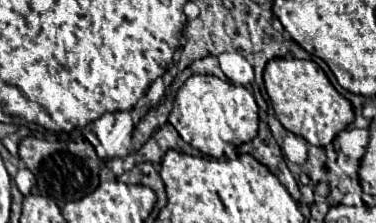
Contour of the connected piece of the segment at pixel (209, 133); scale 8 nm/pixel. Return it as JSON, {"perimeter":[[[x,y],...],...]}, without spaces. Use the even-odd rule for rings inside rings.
{"perimeter":[[[191,75],[175,95],[175,105],[168,122],[177,133],[203,155],[223,157],[229,145],[239,147],[257,135],[257,103],[241,85],[221,81],[215,75]]]}

